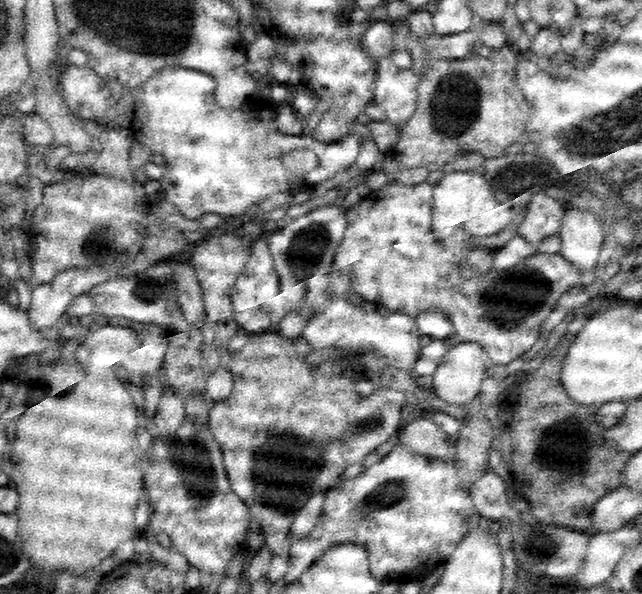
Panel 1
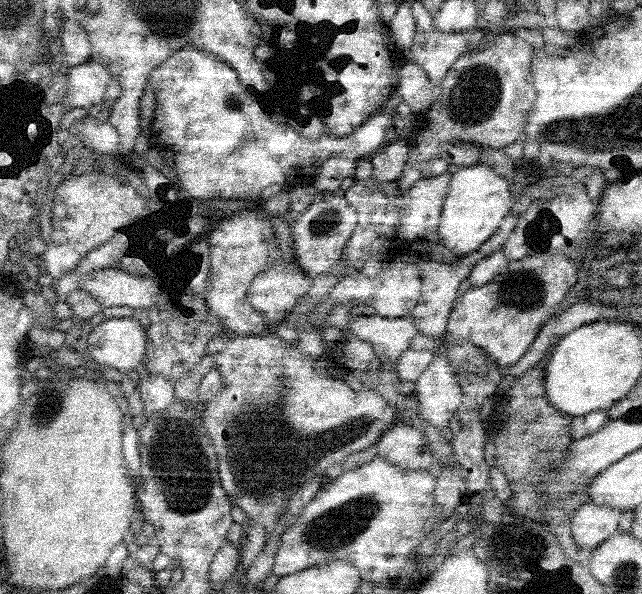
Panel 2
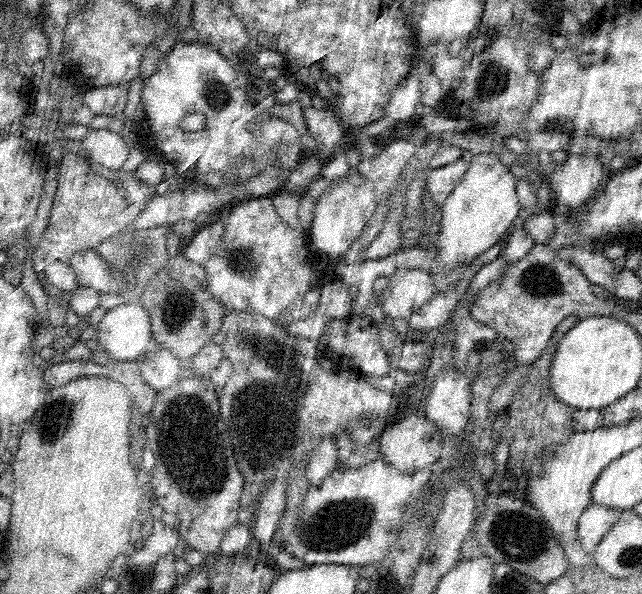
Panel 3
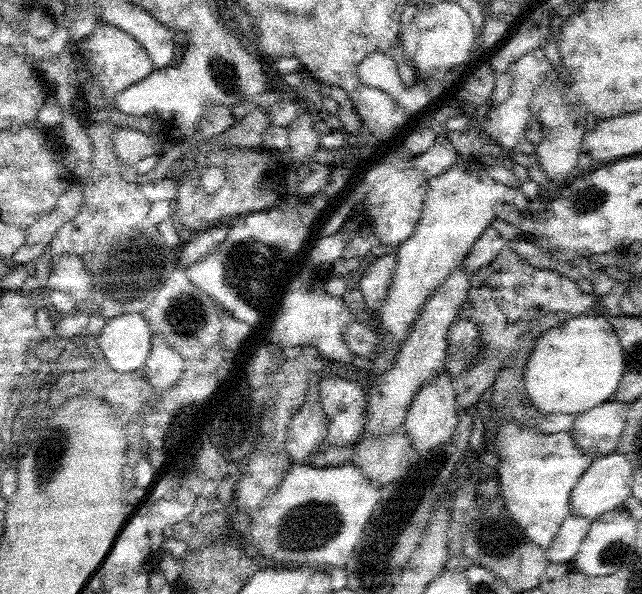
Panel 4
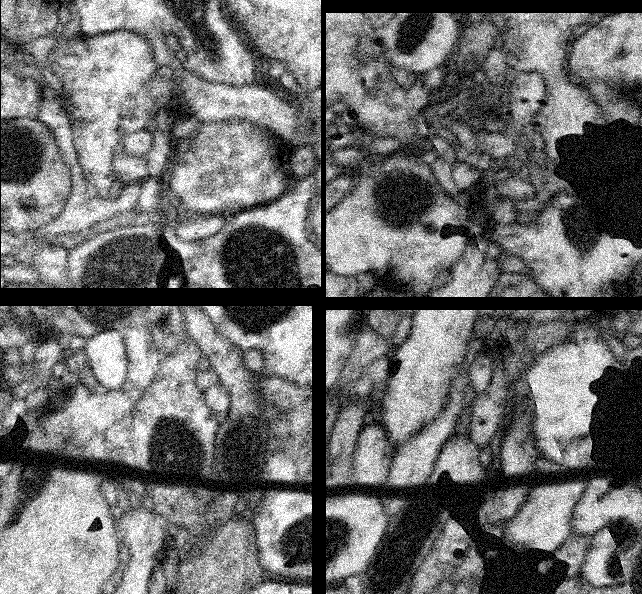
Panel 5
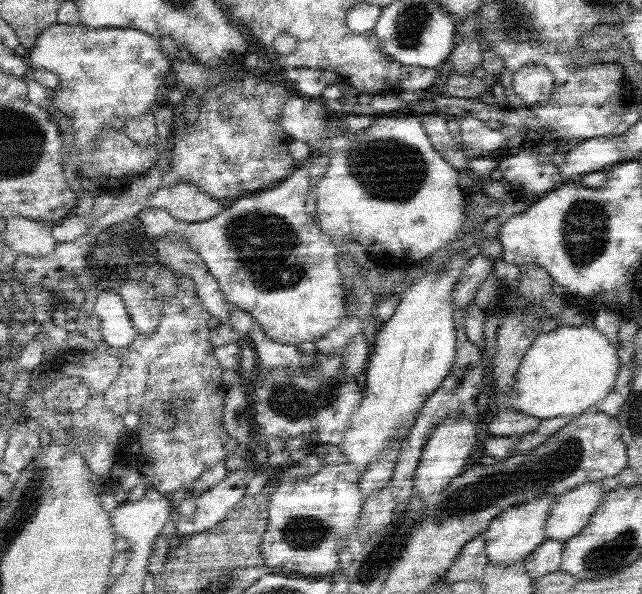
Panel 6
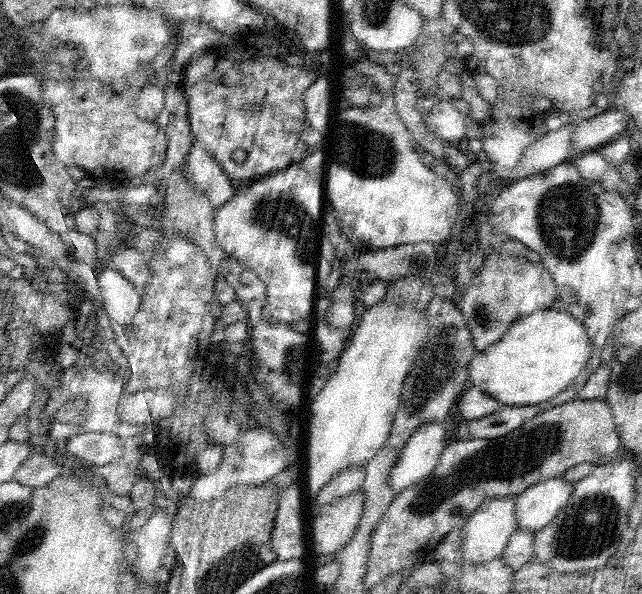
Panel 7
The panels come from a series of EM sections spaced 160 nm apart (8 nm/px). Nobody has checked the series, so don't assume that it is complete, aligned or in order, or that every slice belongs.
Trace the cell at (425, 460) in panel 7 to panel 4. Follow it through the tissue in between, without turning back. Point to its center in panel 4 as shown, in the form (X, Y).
(432, 421)

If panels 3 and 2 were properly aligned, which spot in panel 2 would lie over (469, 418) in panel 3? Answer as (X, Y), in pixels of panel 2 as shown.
(459, 425)

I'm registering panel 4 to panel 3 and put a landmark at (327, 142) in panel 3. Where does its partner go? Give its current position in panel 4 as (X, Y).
(332, 162)

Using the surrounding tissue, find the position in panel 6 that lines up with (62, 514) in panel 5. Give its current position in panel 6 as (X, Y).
(65, 519)

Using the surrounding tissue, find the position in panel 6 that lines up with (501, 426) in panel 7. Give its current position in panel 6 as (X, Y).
(519, 442)

